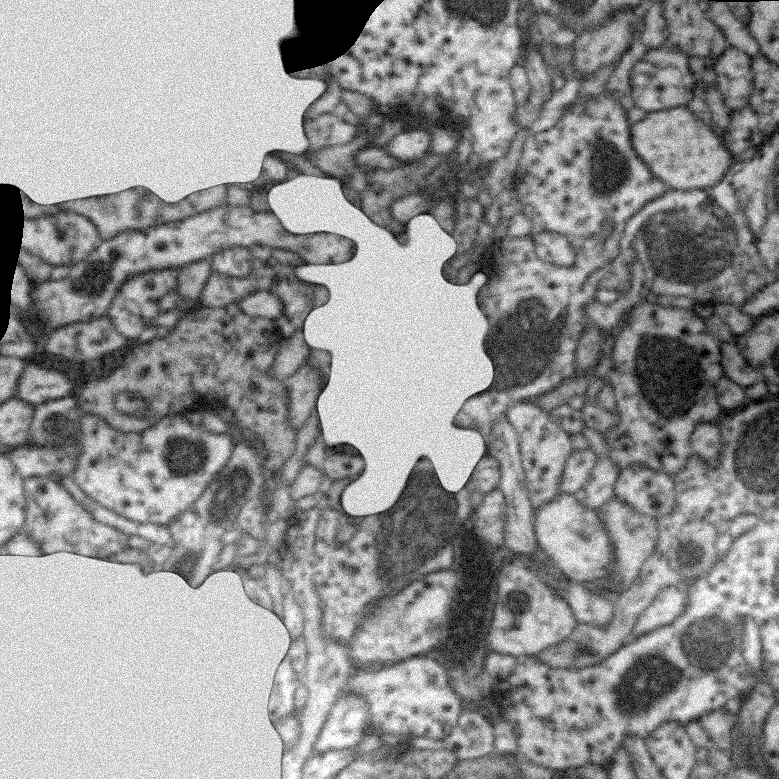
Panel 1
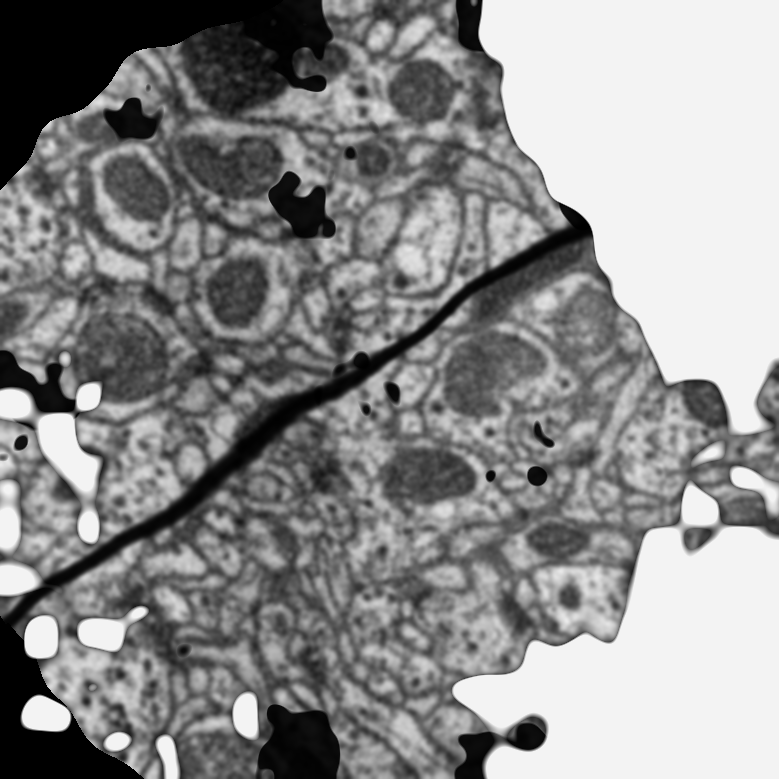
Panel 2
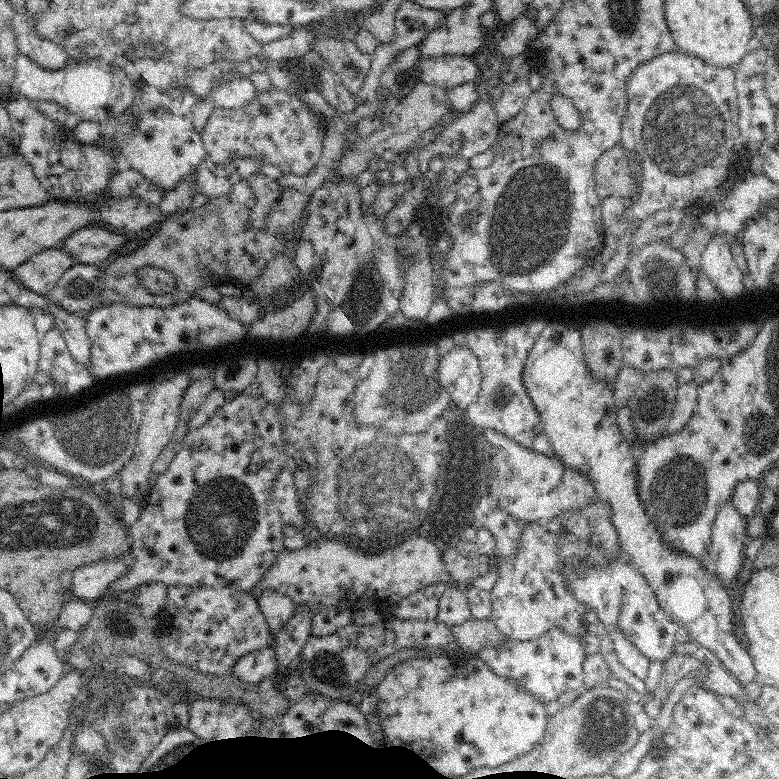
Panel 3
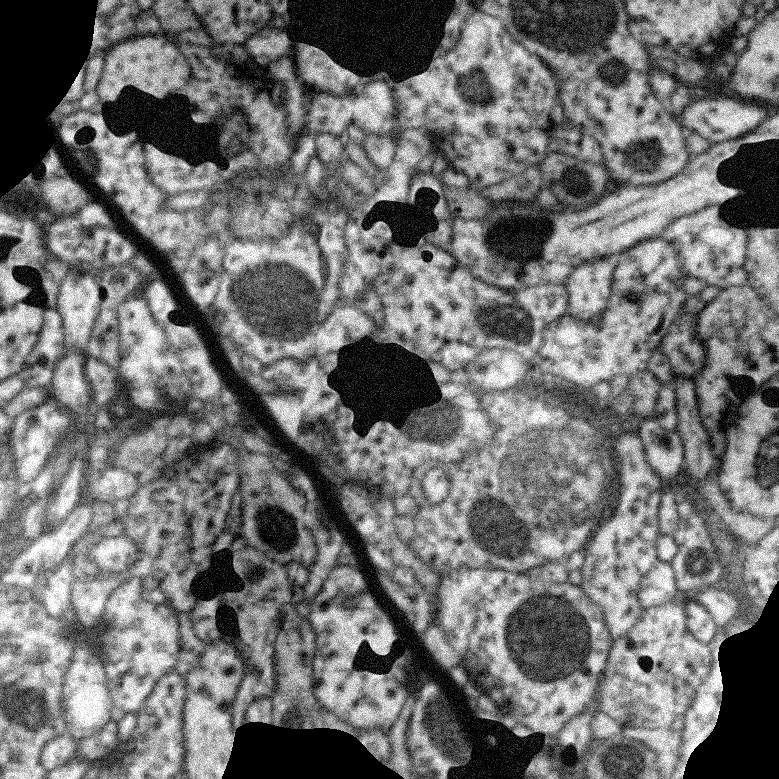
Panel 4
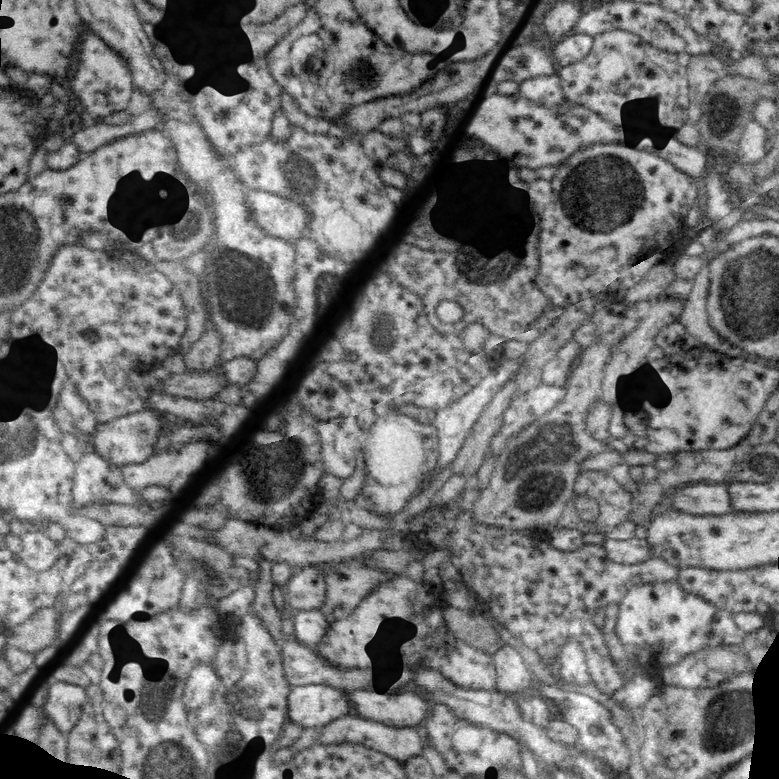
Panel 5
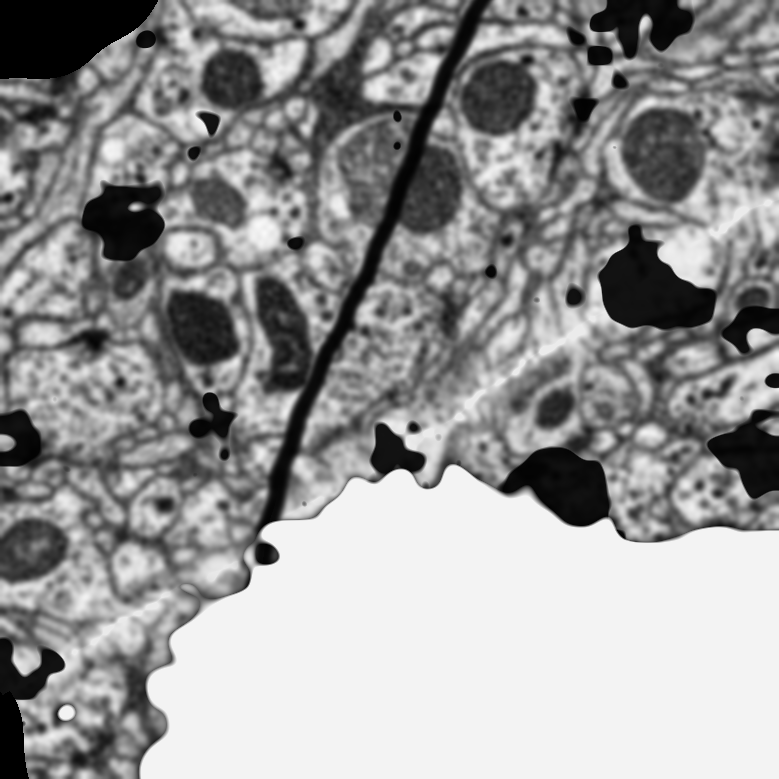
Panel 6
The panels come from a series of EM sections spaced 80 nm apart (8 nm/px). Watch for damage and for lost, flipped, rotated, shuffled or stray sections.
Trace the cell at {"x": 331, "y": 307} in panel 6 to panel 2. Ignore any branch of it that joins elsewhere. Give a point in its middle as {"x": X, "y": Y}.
{"x": 372, "y": 344}

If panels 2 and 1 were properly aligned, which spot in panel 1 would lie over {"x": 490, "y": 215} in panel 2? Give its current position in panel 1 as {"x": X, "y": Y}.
{"x": 571, "y": 617}

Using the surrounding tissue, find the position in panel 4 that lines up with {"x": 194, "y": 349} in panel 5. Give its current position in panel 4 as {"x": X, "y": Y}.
{"x": 456, "y": 187}

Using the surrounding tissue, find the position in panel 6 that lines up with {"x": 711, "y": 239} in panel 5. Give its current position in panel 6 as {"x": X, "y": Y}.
{"x": 597, "y": 122}

